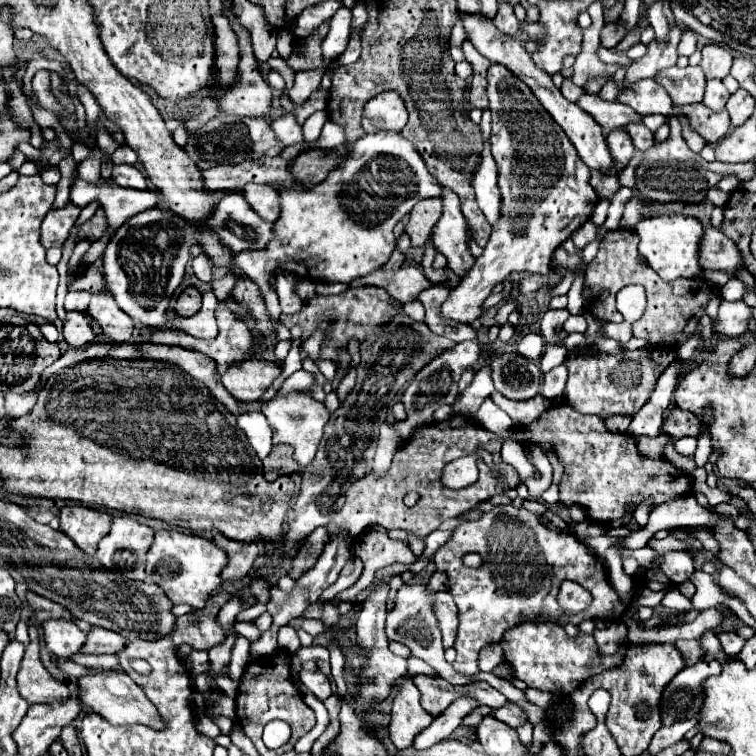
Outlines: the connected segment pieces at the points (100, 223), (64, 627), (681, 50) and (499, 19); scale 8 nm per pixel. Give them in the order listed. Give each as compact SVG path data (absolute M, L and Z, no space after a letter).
M98 211L88 223L84 223L84 225L78 229L78 237L80 237L80 239L88 237L90 241L96 241L96 239L100 239L106 231L108 231L108 229L106 229L104 211Z
M48 619L40 625L46 647L50 653L58 657L70 657L72 653L78 653L78 647L82 645L84 631L72 621L72 619Z
M688 27L684 28L678 45L678 55L690 57L697 48L698 35Z
M508 1L498 5L498 13L494 17L494 25L506 35L514 35L518 31L518 19L516 19L514 9L512 9L512 5Z

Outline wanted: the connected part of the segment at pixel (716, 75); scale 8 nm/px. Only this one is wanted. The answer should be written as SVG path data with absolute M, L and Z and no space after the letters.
M708 43L702 47L700 67L702 67L706 79L724 79L730 71L732 59L734 59L734 55L726 45Z

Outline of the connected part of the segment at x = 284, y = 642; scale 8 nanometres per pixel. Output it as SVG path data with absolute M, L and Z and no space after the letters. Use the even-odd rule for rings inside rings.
M280 627L278 629L278 647L280 649L286 649L290 653L294 653L298 647L300 647L300 641L298 641L298 635L292 627Z

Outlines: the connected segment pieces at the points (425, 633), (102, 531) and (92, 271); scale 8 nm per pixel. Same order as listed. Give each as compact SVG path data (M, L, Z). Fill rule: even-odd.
M402 585L396 593L396 605L392 607L392 611L388 611L388 617L386 617L386 635L388 635L388 639L408 645L412 655L424 659L430 667L434 667L442 677L446 677L454 685L466 685L470 681L484 681L482 675L472 675L472 677L458 675L452 669L452 665L444 659L440 629L438 629L436 617L432 613L432 599L434 599L434 595L426 595L424 585Z
M66 505L60 509L60 531L64 531L84 553L94 555L98 541L110 531L112 515L106 511Z
M104 255L98 261L94 261L88 267L88 271L82 275L82 279L78 279L78 283L74 283L74 287L70 287L70 289L86 289L92 295L112 295L106 289L106 279L104 279L104 273L102 273L102 265L104 265Z

